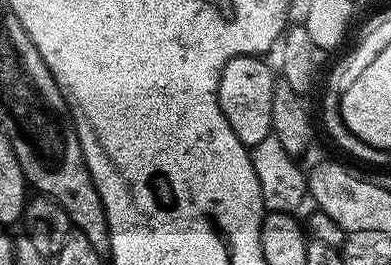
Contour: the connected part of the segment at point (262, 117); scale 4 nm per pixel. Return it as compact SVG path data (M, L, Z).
M236 56L223 66L219 74L217 101L221 107L223 118L231 126L235 138L247 146L262 142L272 133L271 106L275 89L275 72L265 65L266 61L259 56Z

